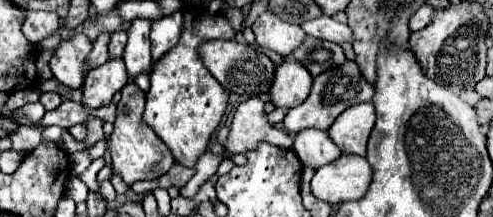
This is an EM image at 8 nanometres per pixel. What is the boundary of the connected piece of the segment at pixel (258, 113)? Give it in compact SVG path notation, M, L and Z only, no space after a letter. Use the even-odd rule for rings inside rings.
M248 98L238 106L234 114L226 148L230 154L240 154L262 140L272 142L280 148L292 148L290 134L268 122L264 102L260 98Z

